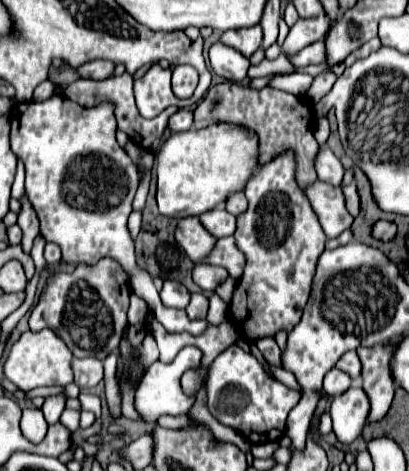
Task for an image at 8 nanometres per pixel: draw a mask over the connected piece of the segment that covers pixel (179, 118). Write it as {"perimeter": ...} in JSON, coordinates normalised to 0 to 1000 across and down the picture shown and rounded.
{"perimeter":[[[438,231],[413,257],[418,278],[462,278],[467,270],[472,270],[472,236],[467,231]]]}

